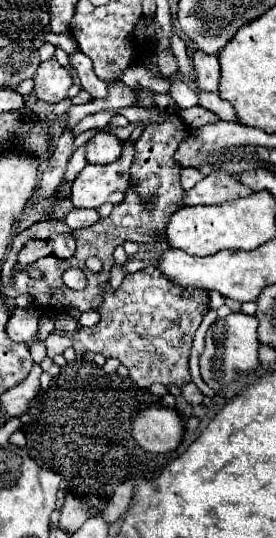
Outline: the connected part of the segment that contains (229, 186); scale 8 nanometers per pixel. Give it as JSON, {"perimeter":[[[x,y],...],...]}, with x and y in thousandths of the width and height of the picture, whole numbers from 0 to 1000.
{"perimeter":[[[775,320],[725,335],[696,353],[659,364],[667,383],[717,383],[717,379],[797,379],[819,372],[855,372],[877,364],[906,364],[913,353],[870,342],[841,323]]]}

